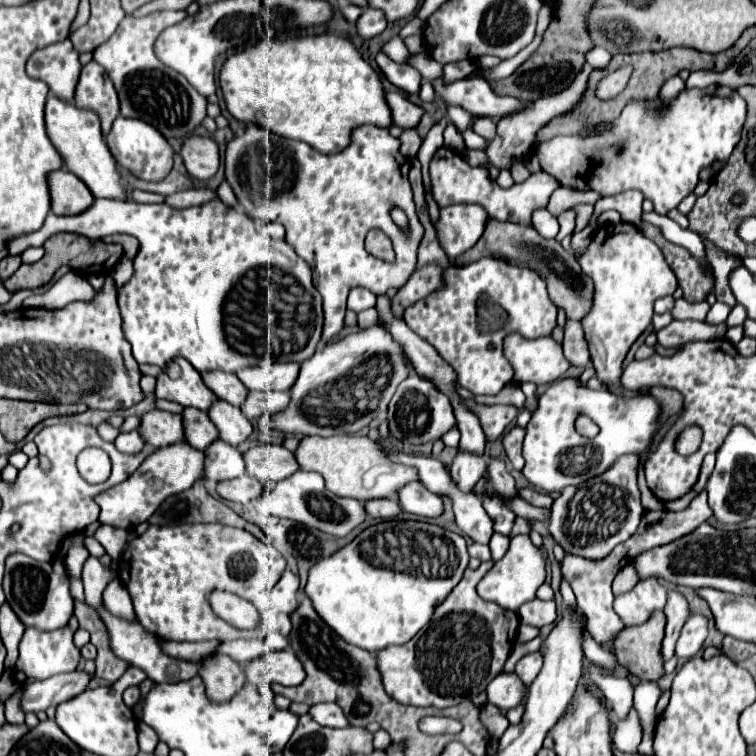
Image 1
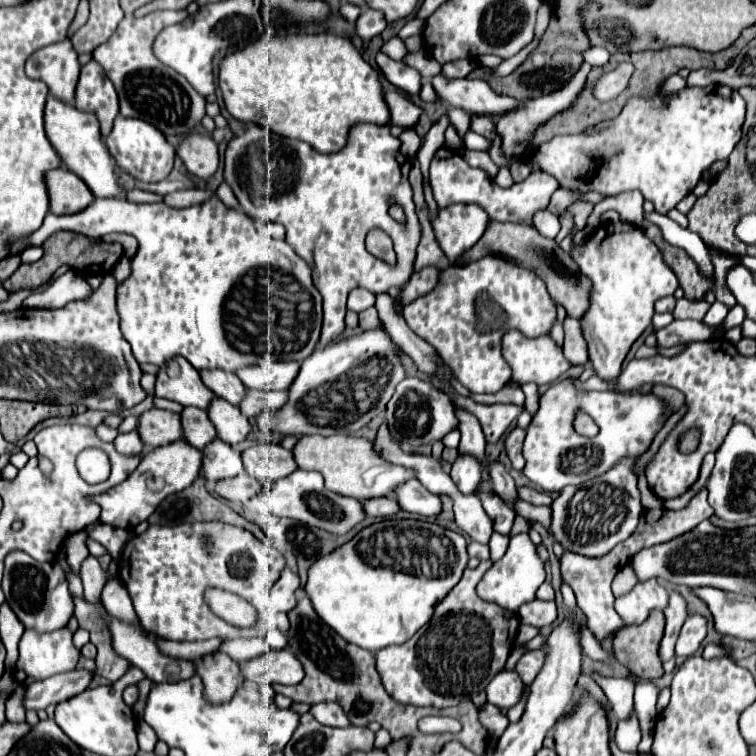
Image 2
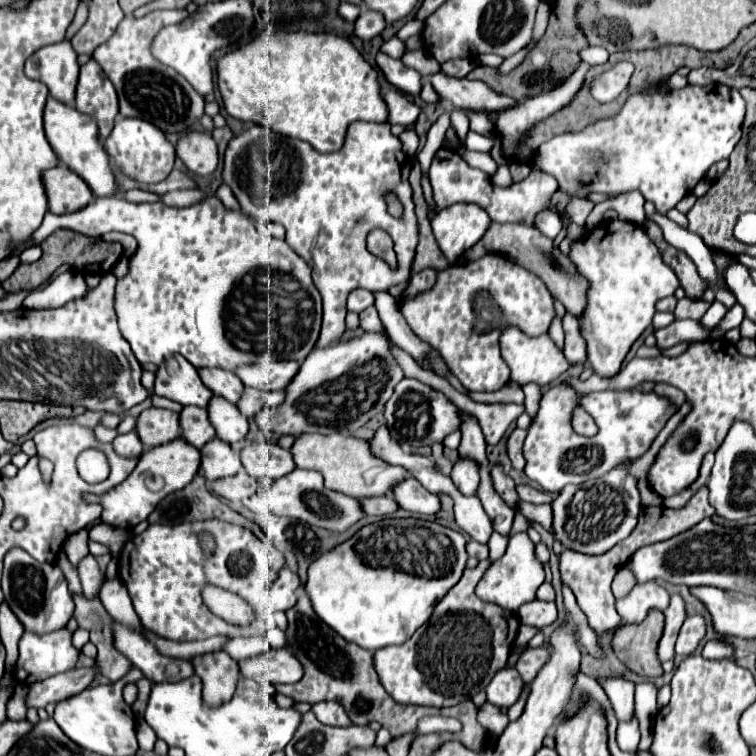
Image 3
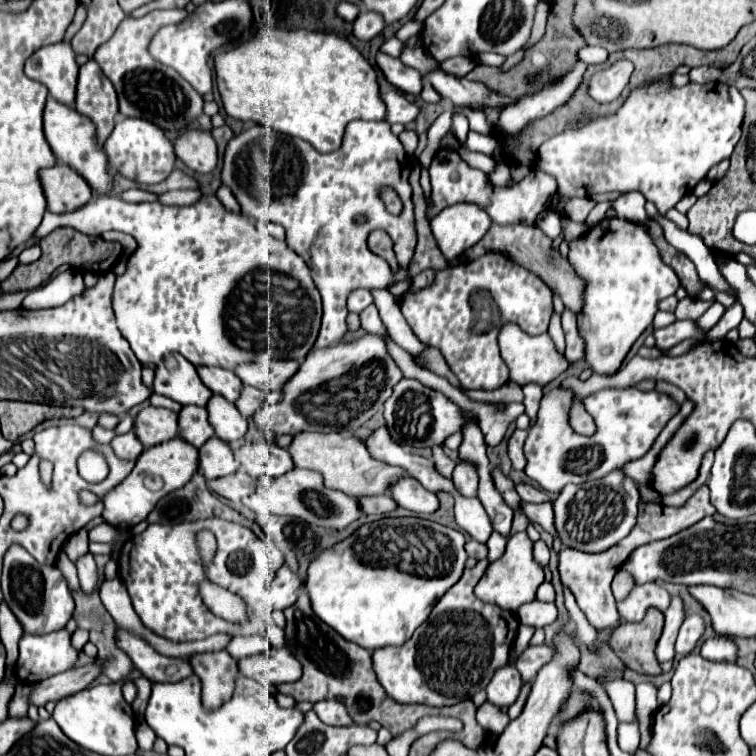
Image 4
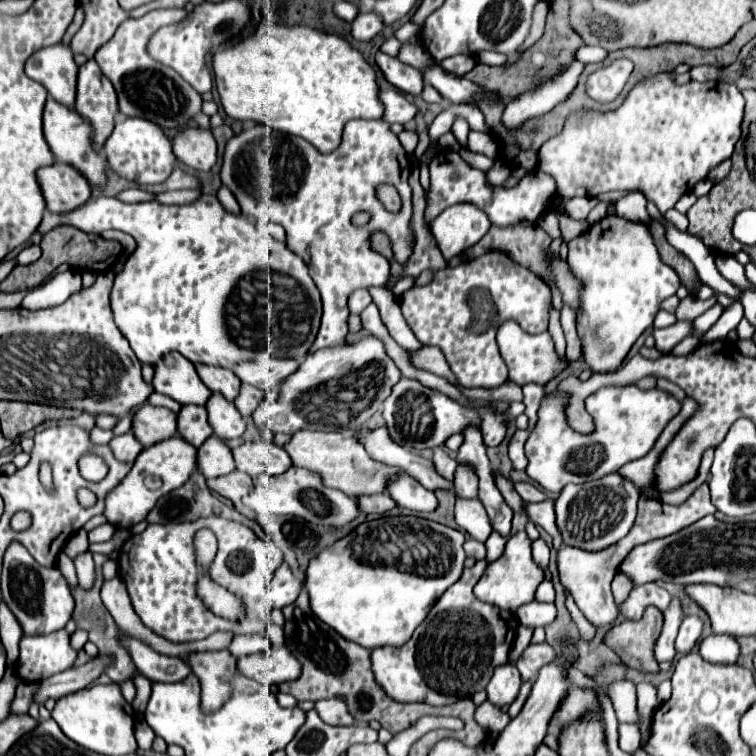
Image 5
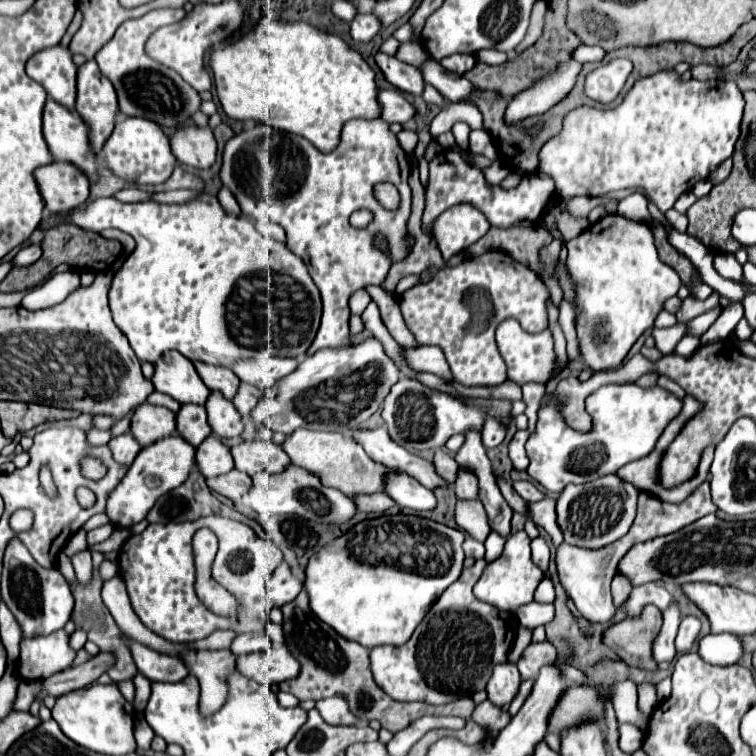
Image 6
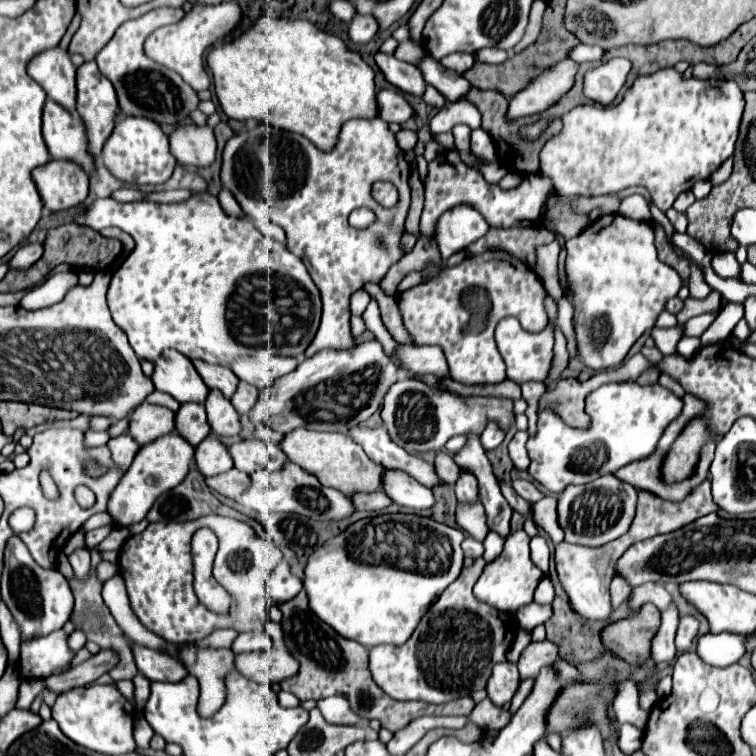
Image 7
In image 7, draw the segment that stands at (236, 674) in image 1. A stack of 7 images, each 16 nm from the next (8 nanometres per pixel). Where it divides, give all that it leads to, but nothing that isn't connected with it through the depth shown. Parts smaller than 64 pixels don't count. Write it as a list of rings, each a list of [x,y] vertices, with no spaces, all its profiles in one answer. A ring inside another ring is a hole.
[[[182,644],[180,648],[168,650],[168,654],[184,662],[190,674],[198,678],[198,712],[200,716],[212,716],[224,704],[224,676],[234,670],[234,652],[230,648],[200,648],[196,644]]]

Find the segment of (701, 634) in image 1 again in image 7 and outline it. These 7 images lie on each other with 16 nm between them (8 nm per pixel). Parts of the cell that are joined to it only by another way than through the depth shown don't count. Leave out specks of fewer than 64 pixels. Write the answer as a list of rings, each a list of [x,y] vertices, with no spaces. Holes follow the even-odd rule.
[[[692,616],[680,618],[678,630],[676,630],[676,648],[678,648],[678,652],[690,650],[696,636],[698,636],[698,620],[692,618]]]

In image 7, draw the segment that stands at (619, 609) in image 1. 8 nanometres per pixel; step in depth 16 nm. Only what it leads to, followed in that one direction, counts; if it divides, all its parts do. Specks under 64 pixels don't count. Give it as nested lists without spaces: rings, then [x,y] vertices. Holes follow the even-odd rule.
[[[654,582],[642,584],[640,588],[632,589],[629,602],[629,614],[637,613],[646,603],[652,603],[656,608],[660,608],[660,610],[662,610],[662,608],[666,610],[666,608],[670,606],[670,594],[668,594],[662,586],[654,584]]]

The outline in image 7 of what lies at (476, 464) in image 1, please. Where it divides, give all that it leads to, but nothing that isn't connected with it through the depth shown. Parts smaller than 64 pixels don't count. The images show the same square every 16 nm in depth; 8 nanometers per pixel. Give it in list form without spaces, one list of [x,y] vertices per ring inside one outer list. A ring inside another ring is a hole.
[[[464,474],[456,482],[456,498],[460,504],[476,502],[478,500],[478,482],[472,474]]]

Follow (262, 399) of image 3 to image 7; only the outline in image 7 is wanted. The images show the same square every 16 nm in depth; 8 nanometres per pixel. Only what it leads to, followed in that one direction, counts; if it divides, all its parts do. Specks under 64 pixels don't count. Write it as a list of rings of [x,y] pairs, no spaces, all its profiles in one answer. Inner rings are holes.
[[[240,382],[238,388],[236,388],[236,396],[232,396],[230,402],[232,402],[232,406],[236,408],[236,412],[244,416],[244,414],[256,404],[258,396],[260,396],[260,390],[258,390],[258,388],[254,388],[252,384]]]

